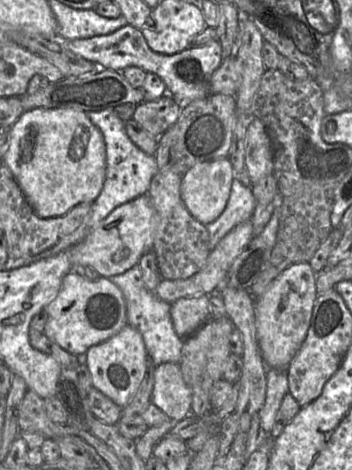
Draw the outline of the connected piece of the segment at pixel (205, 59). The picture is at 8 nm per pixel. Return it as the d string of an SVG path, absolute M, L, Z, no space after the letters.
M127 24L108 35L66 40L66 45L75 55L100 66L100 68L121 71L128 66L136 66L145 72L157 74L165 83L168 89L167 93L181 108L192 101L204 99L212 94L209 88L210 78L222 62L219 40L210 41L199 47L189 46L179 53L164 55L151 50L140 29Z

